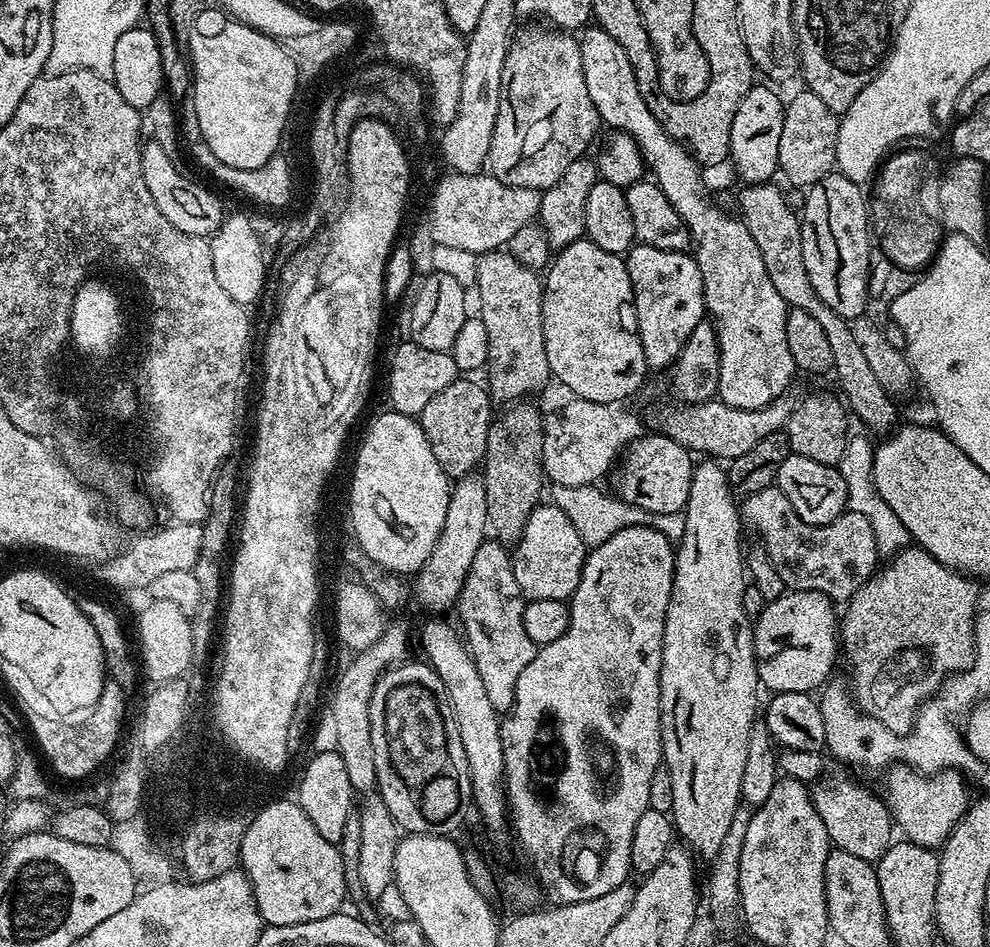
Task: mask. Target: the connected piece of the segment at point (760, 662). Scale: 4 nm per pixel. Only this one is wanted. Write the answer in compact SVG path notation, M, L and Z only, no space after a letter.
M788 590L782 598L765 603L762 614L754 620L752 645L756 651L756 669L760 675L761 685L767 691L769 688L769 693L806 692L812 694L829 683L828 675L836 664L836 656L838 660L838 612L832 608L835 608L833 601L820 592Z

